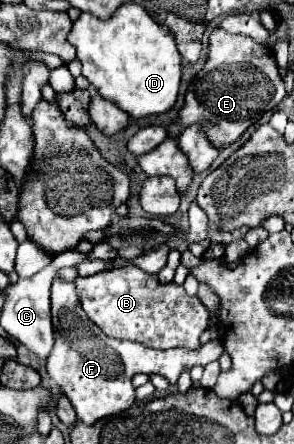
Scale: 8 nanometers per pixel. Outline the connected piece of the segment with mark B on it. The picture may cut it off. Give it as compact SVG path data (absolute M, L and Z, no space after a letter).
M137 265L107 269L91 277L77 277L73 283L83 311L109 337L131 339L153 349L197 349L201 345L199 337L207 329L209 309L199 301L199 297L189 297L183 285L173 281L159 283L157 275L145 273Z

